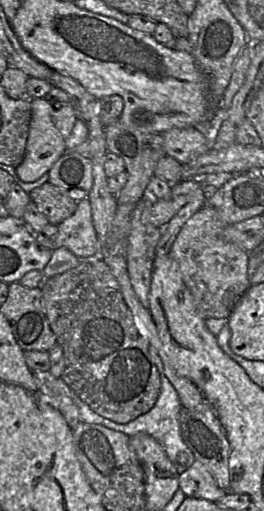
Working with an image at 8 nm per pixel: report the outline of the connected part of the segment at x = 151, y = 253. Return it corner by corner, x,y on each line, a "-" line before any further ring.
144,197
136,203
132,218
132,230
128,237
125,253
132,288
146,308
148,308
153,261
162,236
162,229
143,224
141,214
146,205
156,200
160,199
145,199

